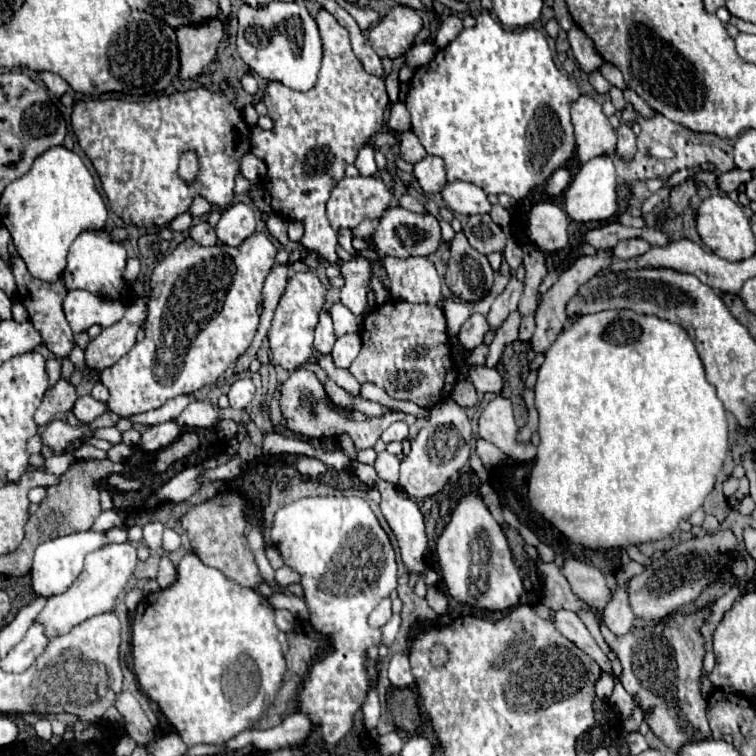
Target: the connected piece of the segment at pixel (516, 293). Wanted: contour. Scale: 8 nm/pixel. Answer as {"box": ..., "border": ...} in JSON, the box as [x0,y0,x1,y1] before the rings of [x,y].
{"box":[487,276,523,332],"border":[[[513,276],[509,286],[505,288],[505,292],[497,296],[497,300],[493,302],[493,306],[487,314],[487,322],[489,322],[491,332],[495,332],[507,320],[507,316],[517,310],[517,302],[521,298],[521,292],[523,292],[523,282],[515,280],[515,276]]]}

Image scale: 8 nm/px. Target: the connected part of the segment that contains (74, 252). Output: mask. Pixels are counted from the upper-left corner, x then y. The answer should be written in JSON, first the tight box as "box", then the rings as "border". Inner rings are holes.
{"box":[63,230,133,306],"border":[[[105,230],[103,232],[83,232],[83,236],[79,236],[69,248],[67,270],[63,274],[63,282],[65,282],[65,286],[69,286],[69,290],[87,290],[99,298],[123,302],[125,306],[129,306],[129,304],[133,304],[133,290],[123,278],[127,258],[129,256],[127,256],[127,250],[123,248],[123,244],[113,242],[105,234]],[[103,286],[113,286],[113,290],[107,296],[103,296]]]}

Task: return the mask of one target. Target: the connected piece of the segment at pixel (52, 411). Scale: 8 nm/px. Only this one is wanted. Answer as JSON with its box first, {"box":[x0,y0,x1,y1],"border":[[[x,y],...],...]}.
{"box":[35,380,77,426],"border":[[[59,380],[55,384],[55,388],[47,390],[47,394],[45,394],[39,410],[35,412],[37,426],[47,426],[55,414],[71,410],[73,404],[75,404],[75,400],[77,400],[77,394],[75,394],[75,388],[71,386],[71,382]]]}

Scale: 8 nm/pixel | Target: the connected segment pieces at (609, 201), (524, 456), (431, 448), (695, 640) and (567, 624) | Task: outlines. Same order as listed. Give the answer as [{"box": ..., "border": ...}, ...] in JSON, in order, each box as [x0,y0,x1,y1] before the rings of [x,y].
[{"box":[565,156,617,222],"border":[[[599,156],[589,160],[571,180],[565,192],[565,212],[575,222],[591,222],[591,220],[607,220],[617,212],[617,174],[613,168],[611,156]]]},{"box":[479,396,537,462],"border":[[[497,396],[491,400],[479,418],[479,436],[495,444],[515,462],[529,462],[535,458],[537,448],[519,440],[519,428],[513,418],[513,404],[509,398]]]},{"box":[399,398,471,498],"border":[[[447,398],[443,400],[443,404],[431,408],[427,424],[419,430],[417,438],[411,442],[411,452],[401,460],[399,486],[409,494],[409,498],[425,498],[441,492],[447,480],[467,464],[469,450],[471,450],[471,422],[467,420],[465,410],[453,398]]]},{"box":[601,602,715,752],"border":[[[709,602],[705,608],[689,614],[673,614],[671,620],[655,626],[633,628],[621,638],[613,636],[607,628],[601,628],[605,642],[621,660],[623,688],[639,702],[645,722],[651,726],[653,734],[673,752],[681,752],[681,746],[685,744],[711,738],[705,718],[707,702],[701,696],[705,658],[705,638],[701,634],[701,626],[709,620],[713,604],[715,602]]]},{"box":[555,610,617,680],"border":[[[559,610],[555,614],[555,626],[559,628],[559,632],[571,640],[577,648],[581,648],[585,654],[589,654],[597,664],[599,668],[609,674],[611,678],[617,680],[617,676],[613,674],[613,668],[611,668],[611,662],[609,658],[605,656],[605,652],[597,646],[595,638],[589,634],[589,630],[585,628],[585,624],[579,620],[579,616],[575,612],[569,612],[569,610]]]}]

